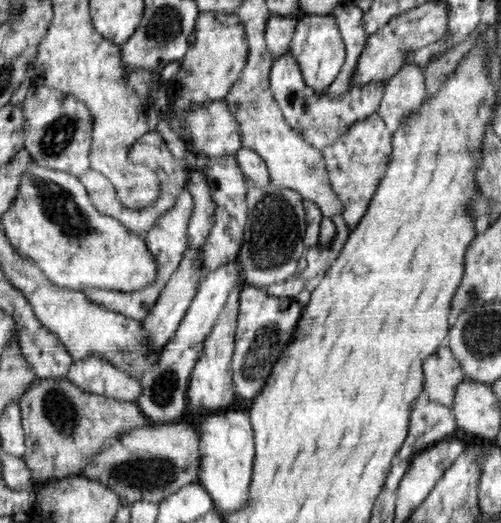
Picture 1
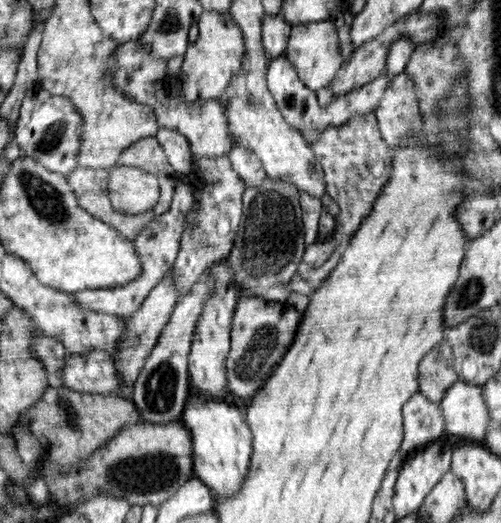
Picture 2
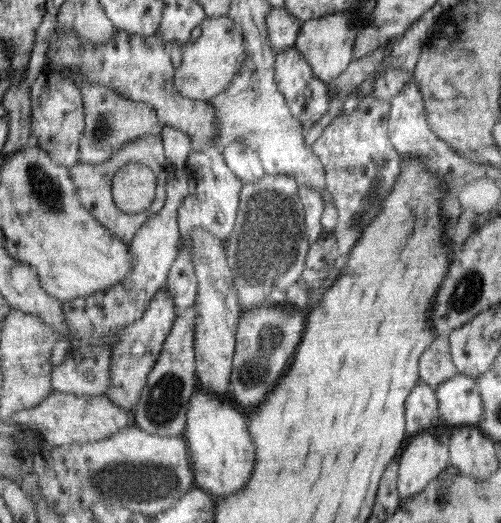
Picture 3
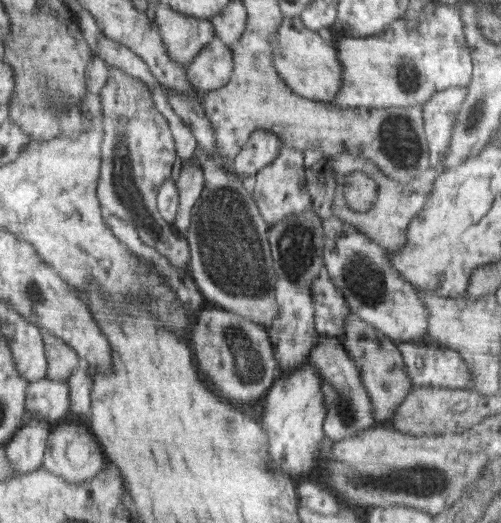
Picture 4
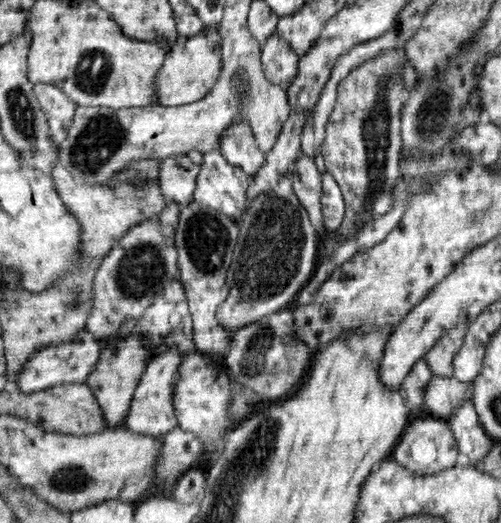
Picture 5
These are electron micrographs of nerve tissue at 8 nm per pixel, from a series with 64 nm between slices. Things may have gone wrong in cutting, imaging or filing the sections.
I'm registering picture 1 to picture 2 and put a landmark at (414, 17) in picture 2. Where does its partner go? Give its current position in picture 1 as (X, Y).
(421, 16)

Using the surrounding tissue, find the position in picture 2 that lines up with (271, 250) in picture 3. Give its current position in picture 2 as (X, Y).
(270, 250)

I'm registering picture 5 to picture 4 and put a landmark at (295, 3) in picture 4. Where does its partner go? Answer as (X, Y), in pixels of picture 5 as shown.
(207, 10)

